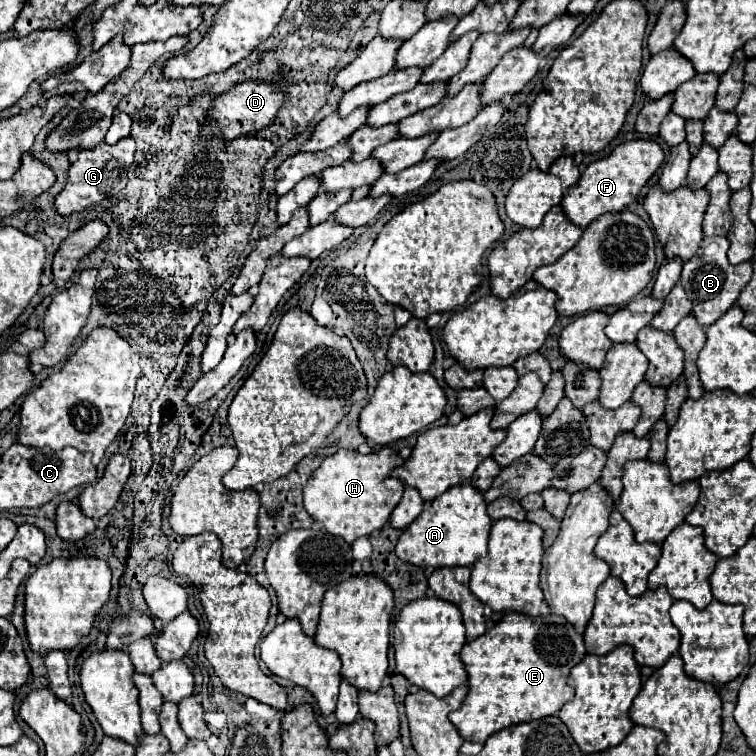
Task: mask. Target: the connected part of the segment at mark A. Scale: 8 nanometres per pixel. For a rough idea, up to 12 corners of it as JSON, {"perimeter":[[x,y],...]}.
{"perimeter":[[469,483],[433,499],[395,553],[417,567],[471,567],[491,519]]}

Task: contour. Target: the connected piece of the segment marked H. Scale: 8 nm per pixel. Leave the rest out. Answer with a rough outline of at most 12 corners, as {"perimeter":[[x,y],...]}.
{"perimeter":[[389,447],[339,449],[303,487],[305,511],[353,543],[405,485]]}

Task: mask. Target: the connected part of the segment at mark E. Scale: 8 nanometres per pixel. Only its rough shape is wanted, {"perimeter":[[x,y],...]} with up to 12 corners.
{"perimeter":[[507,613],[463,645],[465,741],[573,699],[583,635]]}

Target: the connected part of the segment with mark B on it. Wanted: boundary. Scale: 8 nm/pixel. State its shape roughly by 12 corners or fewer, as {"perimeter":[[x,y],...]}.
{"perimeter":[[705,237],[681,285],[701,327],[715,323],[751,279],[727,261],[729,239]]}

